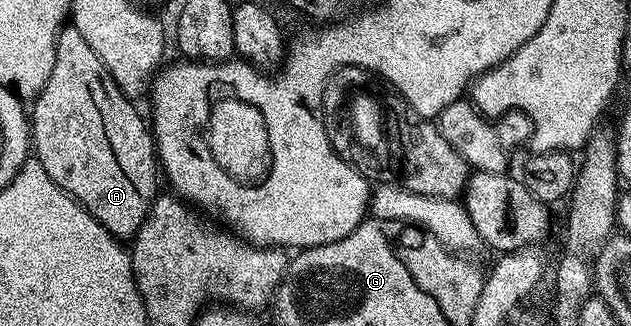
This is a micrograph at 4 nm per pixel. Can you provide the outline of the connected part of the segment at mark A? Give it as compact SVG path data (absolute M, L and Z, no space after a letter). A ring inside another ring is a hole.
M66 27L58 32L51 79L47 79L43 91L37 94L32 105L31 149L43 171L47 171L49 178L74 201L78 201L97 222L107 227L112 237L136 237L154 197L159 193L159 161L155 156L153 134L146 118L144 121L140 111L133 106L136 104L119 91L99 55L91 51L87 39L83 39L77 29Z

